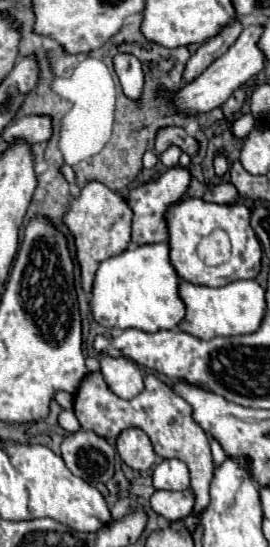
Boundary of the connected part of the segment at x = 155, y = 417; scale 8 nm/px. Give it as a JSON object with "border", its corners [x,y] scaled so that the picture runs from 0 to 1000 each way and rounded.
{"border":[[[374,680],[322,684],[285,713],[270,750],[307,786],[344,786],[374,801],[396,801],[404,808],[419,808],[463,782],[522,782],[559,801],[581,834],[663,837],[693,848],[707,867],[707,899],[722,903],[730,918],[752,921],[730,932],[759,929],[759,921],[774,918],[774,885],[789,874],[774,804],[744,779],[730,779],[722,768],[707,764],[707,742],[633,709],[619,709],[619,702],[604,702],[574,687],[537,687],[537,713],[507,720],[493,731],[456,731],[396,713]]]}

